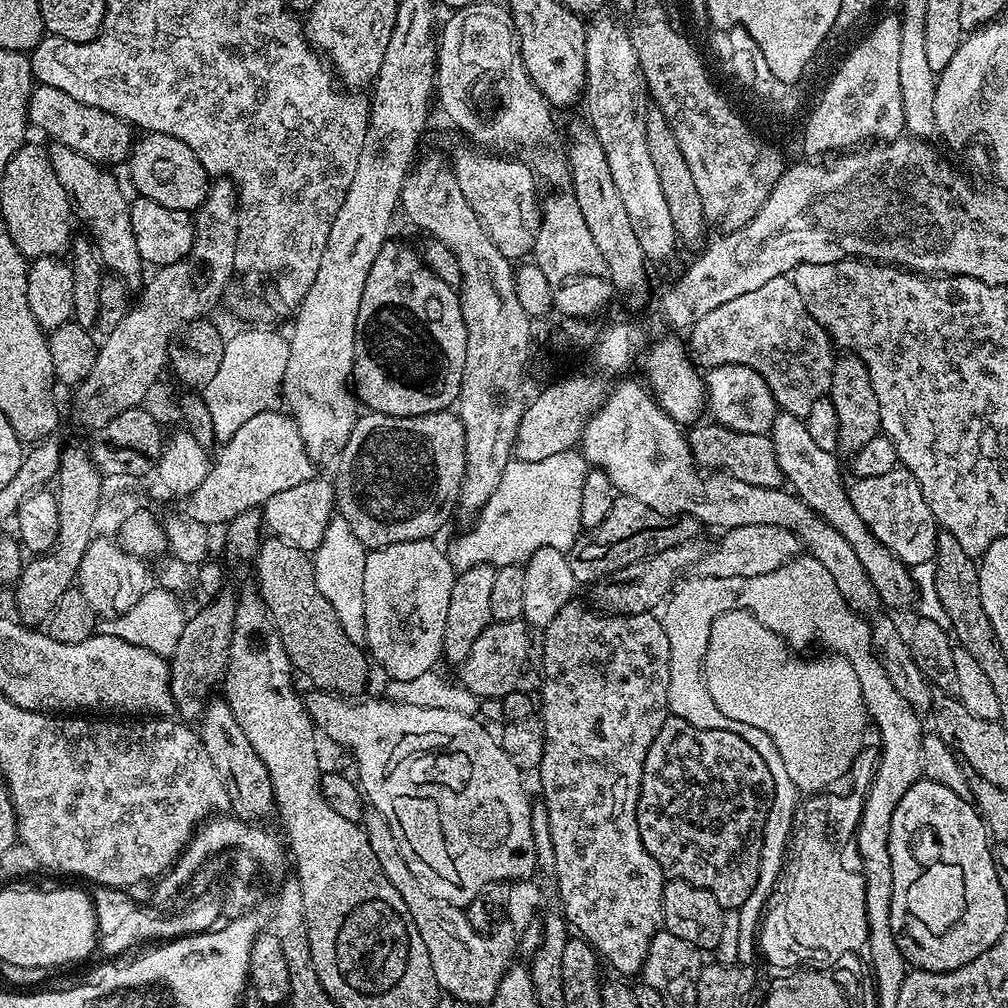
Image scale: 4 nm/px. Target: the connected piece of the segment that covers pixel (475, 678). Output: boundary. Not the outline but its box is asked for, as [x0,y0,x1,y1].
[458,618,542,698]

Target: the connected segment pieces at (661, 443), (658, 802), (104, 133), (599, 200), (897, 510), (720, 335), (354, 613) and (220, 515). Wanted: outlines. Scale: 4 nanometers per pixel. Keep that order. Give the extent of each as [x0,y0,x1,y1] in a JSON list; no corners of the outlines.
[[578,379,882,618],[636,714,774,910],[28,83,134,166],[566,119,648,308],[848,466,938,566],[686,276,836,418],[312,514,366,645],[186,410,317,526]]

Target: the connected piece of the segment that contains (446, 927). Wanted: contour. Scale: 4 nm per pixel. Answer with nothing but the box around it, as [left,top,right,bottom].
[362,810,518,1006]

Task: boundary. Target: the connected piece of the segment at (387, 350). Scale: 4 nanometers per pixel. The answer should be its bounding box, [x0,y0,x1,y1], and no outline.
[352,238,467,416]

